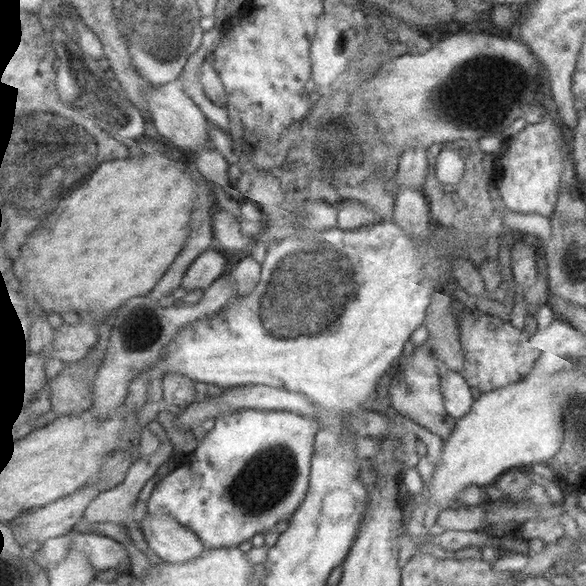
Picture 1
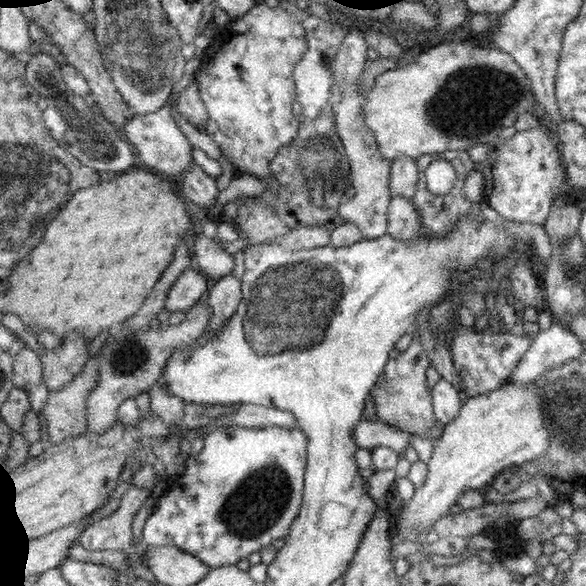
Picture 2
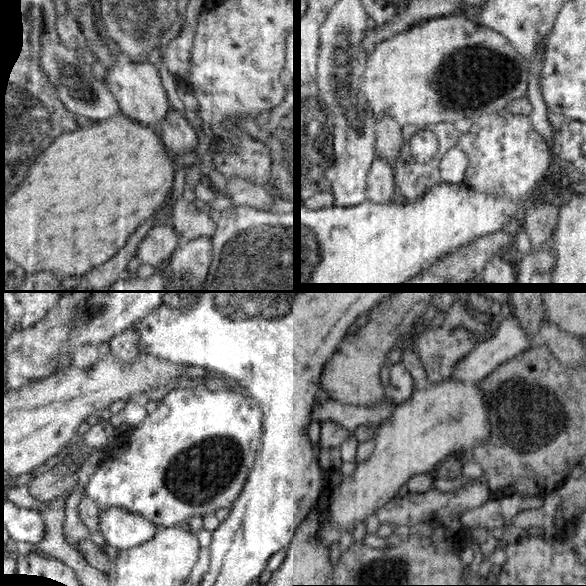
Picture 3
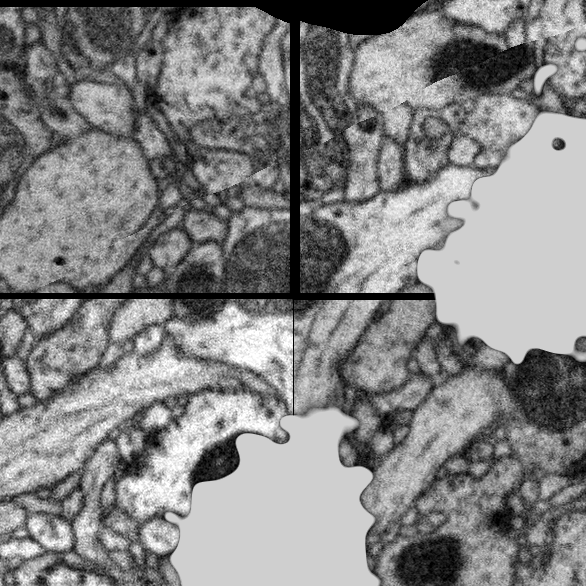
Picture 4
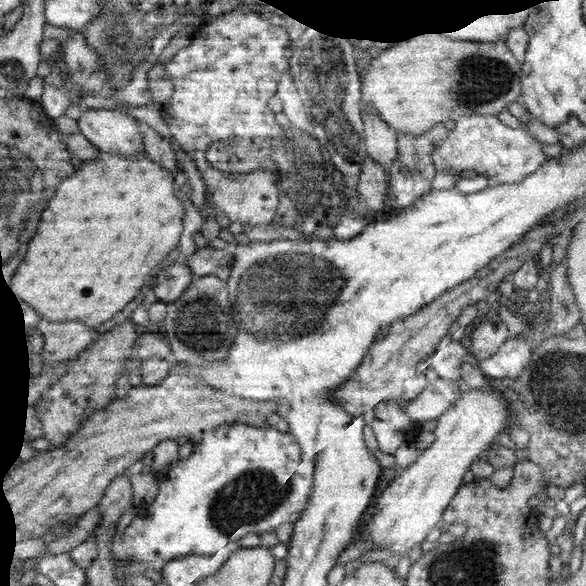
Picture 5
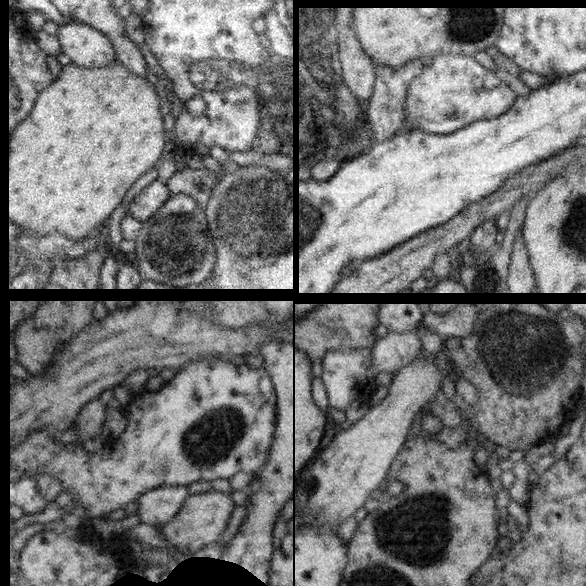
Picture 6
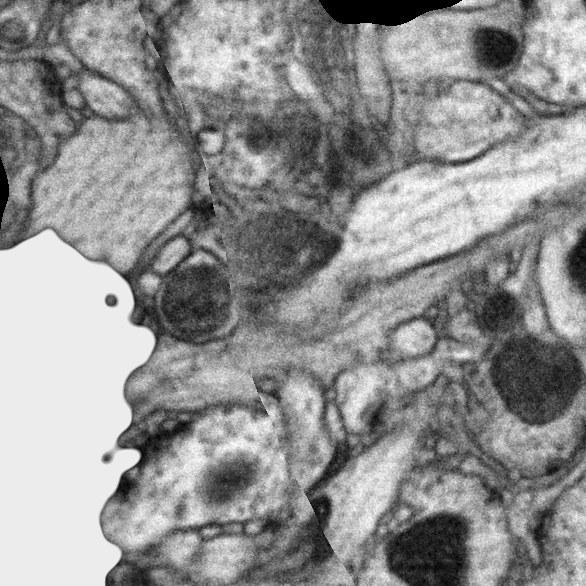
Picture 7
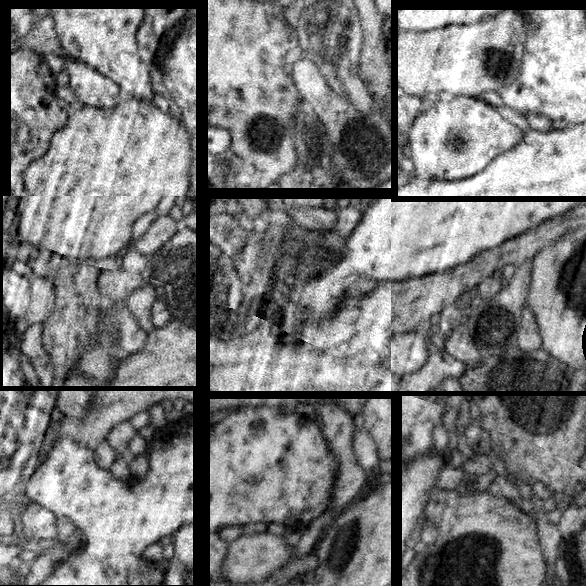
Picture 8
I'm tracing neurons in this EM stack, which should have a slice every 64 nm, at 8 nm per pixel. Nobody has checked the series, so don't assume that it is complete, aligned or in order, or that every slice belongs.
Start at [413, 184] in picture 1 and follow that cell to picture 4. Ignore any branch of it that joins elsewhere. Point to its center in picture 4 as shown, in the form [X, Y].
[399, 117]

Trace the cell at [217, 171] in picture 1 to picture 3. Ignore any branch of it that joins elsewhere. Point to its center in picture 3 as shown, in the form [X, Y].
[178, 136]

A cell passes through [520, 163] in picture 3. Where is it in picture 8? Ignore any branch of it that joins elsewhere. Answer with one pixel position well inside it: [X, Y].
[453, 141]

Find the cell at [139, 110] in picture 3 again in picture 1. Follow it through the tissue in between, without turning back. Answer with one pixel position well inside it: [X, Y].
[181, 122]

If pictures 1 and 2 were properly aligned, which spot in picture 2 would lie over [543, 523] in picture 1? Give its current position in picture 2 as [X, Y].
[539, 522]

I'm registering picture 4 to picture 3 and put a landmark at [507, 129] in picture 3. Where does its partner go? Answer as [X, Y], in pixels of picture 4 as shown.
[514, 111]

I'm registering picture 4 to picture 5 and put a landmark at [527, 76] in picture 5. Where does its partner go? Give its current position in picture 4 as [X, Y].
[548, 55]

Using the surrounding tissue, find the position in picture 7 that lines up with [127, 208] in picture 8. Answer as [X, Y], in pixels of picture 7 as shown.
[142, 229]

